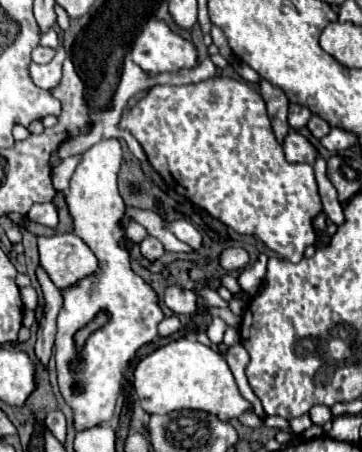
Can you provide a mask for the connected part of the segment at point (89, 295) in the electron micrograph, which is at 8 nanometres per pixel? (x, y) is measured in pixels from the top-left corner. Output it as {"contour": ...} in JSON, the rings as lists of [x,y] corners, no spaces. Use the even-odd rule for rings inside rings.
{"contour":[[[118,139],[98,141],[82,155],[66,191],[66,203],[74,223],[72,233],[76,233],[98,259],[98,269],[92,277],[84,277],[84,281],[72,285],[72,289],[62,289],[64,307],[58,315],[58,335],[54,343],[58,387],[62,399],[74,413],[76,431],[112,419],[128,363],[135,359],[142,345],[158,337],[158,323],[164,319],[156,291],[130,269],[130,255],[118,243],[124,237],[122,217],[126,211],[116,187],[120,159],[122,149]],[[84,327],[92,329],[92,333],[84,343],[78,343],[76,335]]]}

